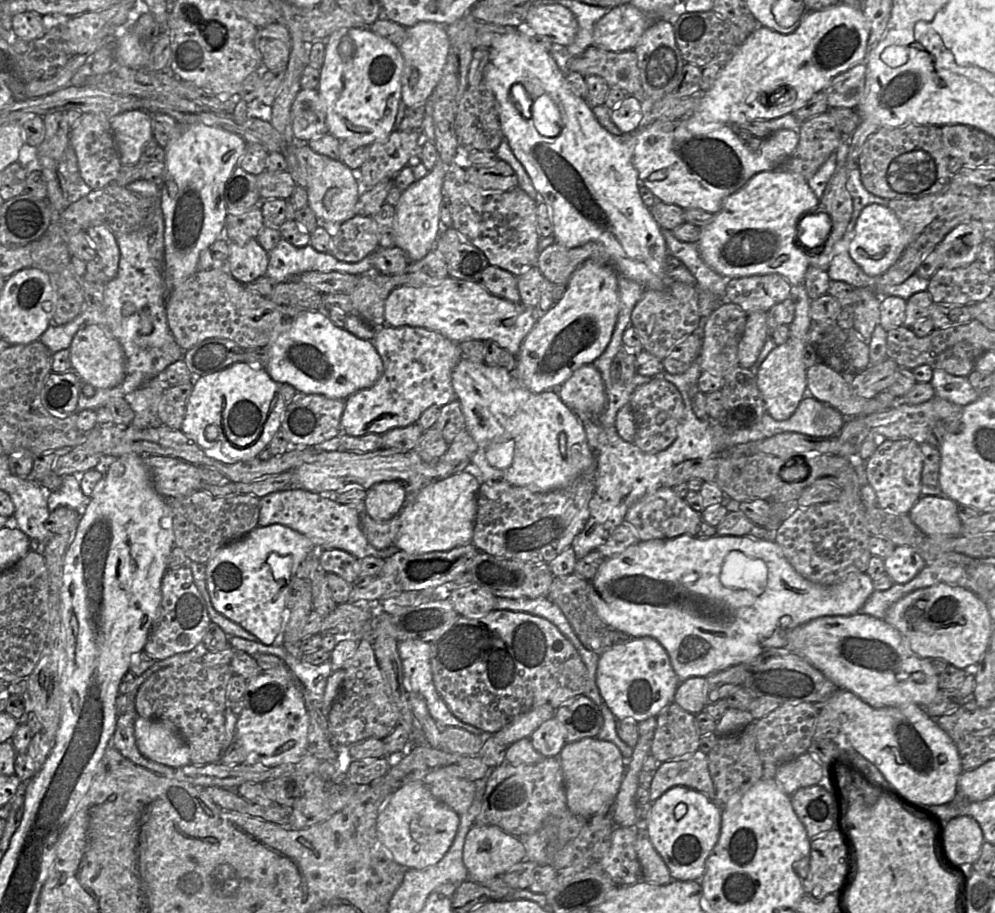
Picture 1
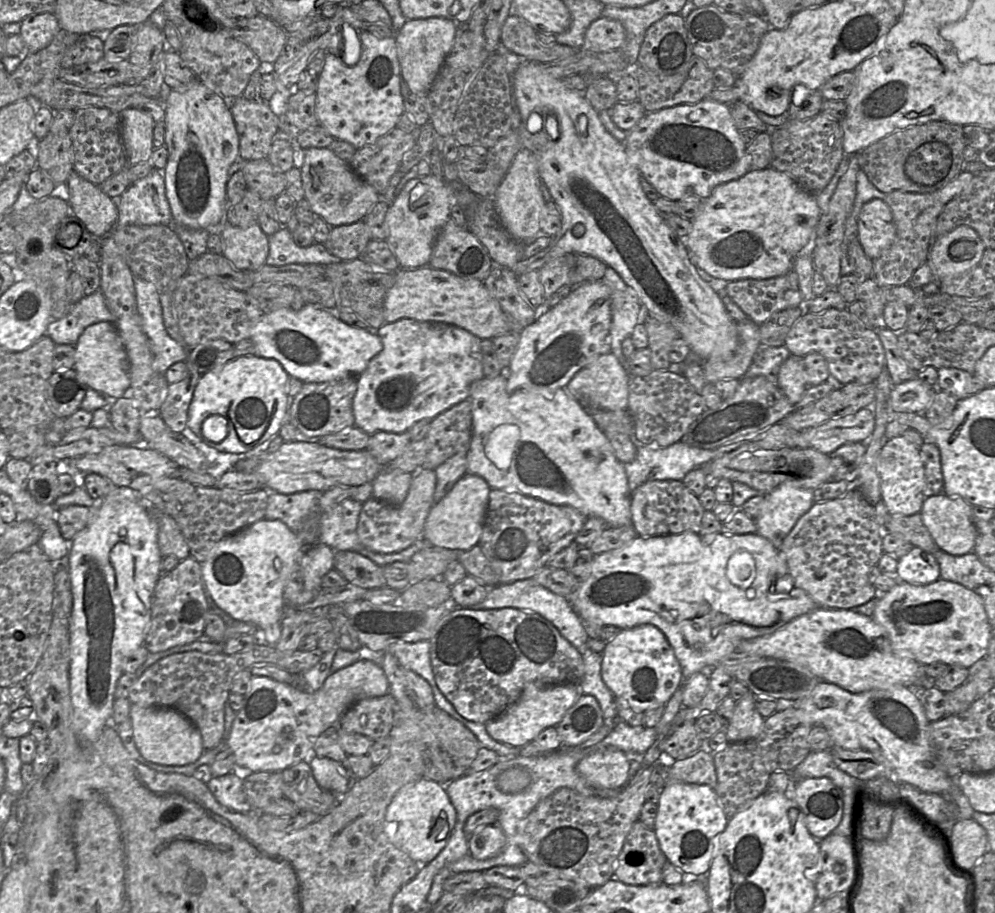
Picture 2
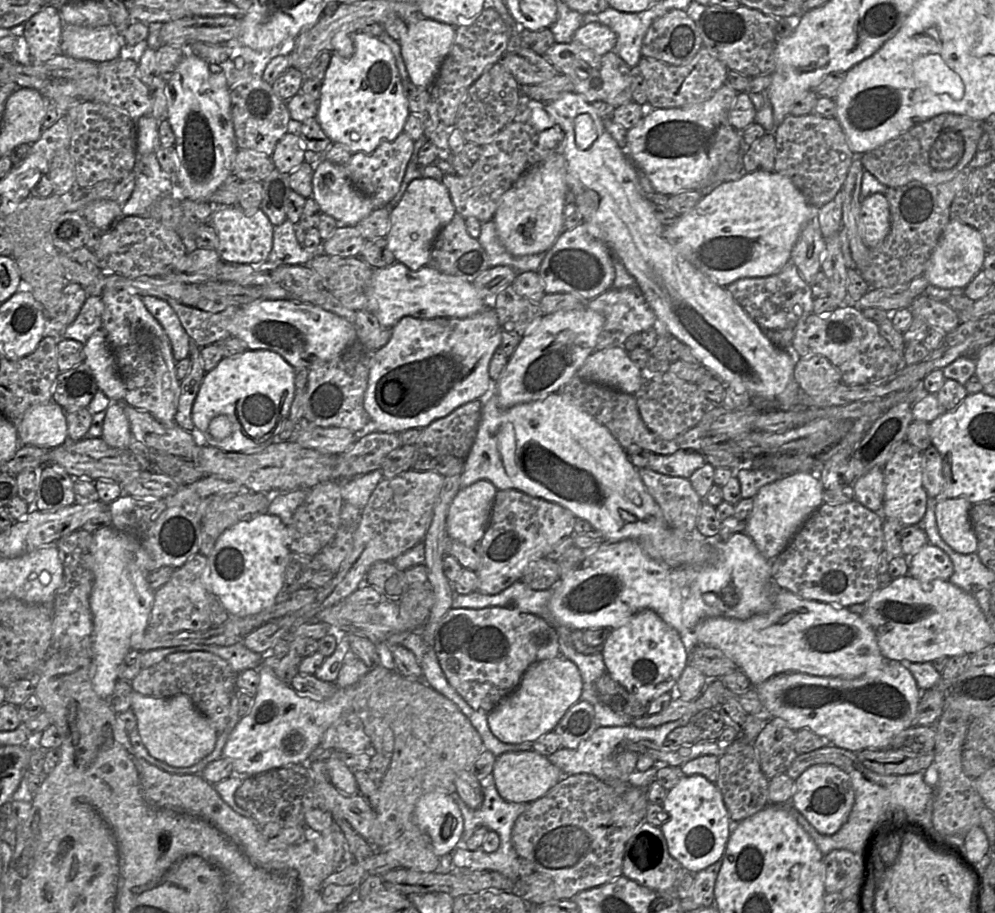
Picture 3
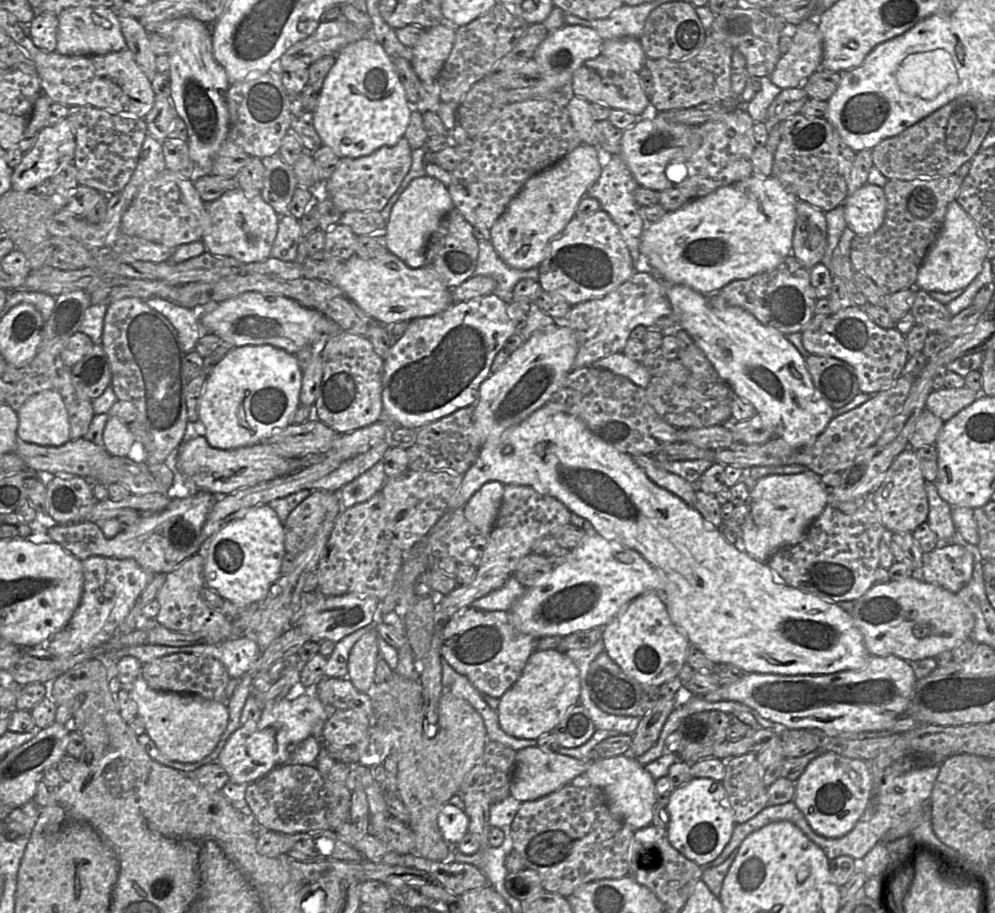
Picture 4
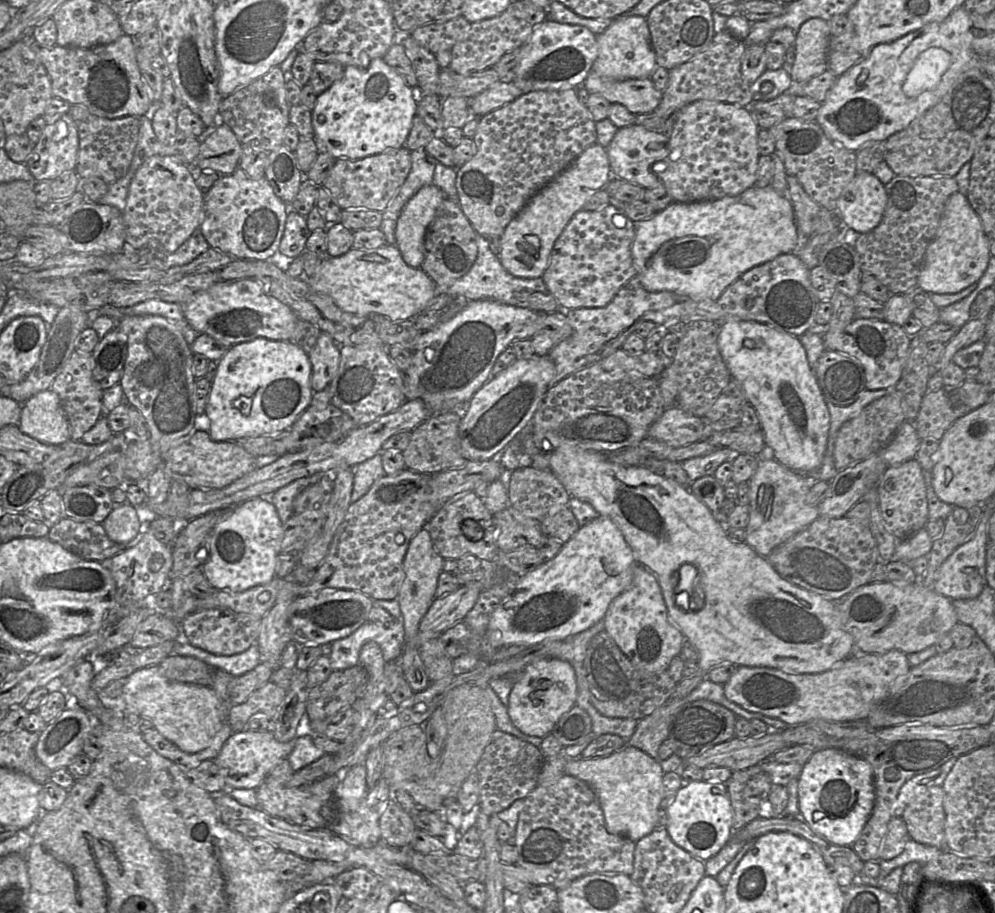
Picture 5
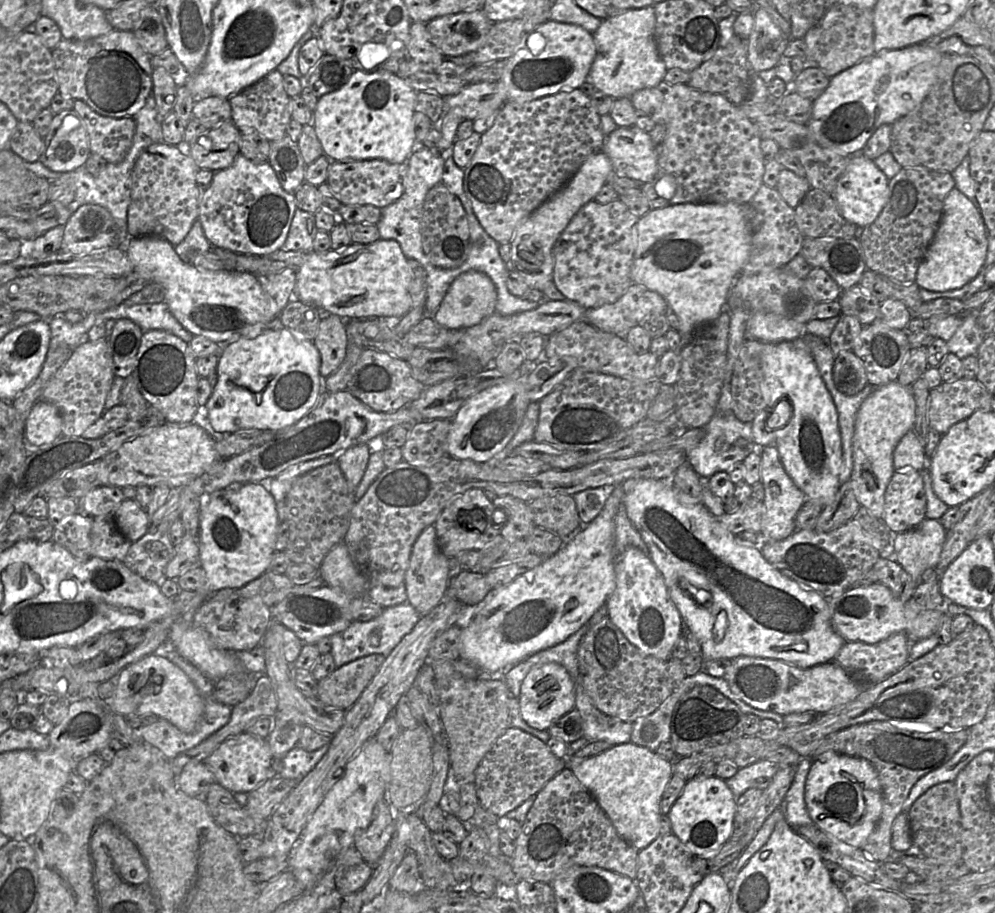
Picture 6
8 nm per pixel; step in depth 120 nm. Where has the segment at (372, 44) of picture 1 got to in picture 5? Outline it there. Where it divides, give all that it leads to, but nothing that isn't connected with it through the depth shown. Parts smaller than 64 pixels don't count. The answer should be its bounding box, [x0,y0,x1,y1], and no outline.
[312,58,418,160]

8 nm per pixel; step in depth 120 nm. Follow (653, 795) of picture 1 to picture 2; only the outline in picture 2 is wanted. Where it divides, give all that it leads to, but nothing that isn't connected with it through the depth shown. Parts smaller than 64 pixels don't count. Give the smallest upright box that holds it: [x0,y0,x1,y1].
[669,741,717,790]

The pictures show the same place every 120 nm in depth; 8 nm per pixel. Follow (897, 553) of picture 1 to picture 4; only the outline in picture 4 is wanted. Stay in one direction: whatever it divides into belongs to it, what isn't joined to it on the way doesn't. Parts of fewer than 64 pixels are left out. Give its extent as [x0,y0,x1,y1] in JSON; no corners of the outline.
[916,543,974,593]

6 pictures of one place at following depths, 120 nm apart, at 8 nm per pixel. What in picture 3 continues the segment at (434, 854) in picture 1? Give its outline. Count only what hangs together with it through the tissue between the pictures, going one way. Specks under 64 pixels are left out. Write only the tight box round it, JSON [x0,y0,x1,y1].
[414,791,464,858]

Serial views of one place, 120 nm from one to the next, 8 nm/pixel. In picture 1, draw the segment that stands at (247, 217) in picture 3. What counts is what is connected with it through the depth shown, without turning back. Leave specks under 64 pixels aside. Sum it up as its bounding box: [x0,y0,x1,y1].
[226,239,269,284]

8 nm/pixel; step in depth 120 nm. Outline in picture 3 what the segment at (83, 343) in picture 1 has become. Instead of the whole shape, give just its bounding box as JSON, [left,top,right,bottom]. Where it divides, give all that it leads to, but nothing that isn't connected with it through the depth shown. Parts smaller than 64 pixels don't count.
[84,328,126,402]

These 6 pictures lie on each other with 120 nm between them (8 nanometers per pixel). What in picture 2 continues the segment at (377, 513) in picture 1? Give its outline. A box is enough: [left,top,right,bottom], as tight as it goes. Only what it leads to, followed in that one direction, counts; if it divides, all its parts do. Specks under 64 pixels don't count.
[372,470,413,505]

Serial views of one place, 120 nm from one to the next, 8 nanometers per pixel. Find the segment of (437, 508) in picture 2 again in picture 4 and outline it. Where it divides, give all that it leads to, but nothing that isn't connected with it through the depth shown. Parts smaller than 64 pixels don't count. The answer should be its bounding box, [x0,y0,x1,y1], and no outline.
[464,481,504,535]

